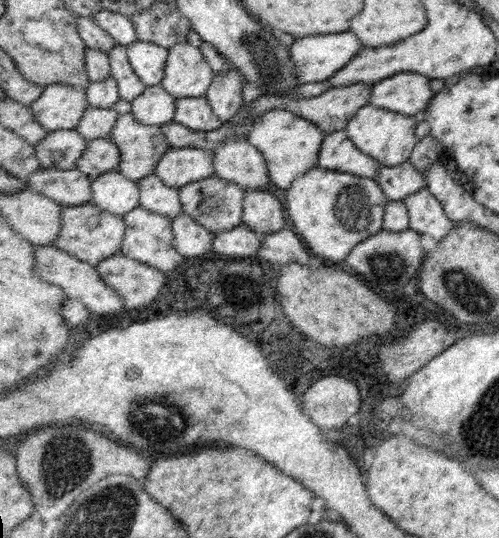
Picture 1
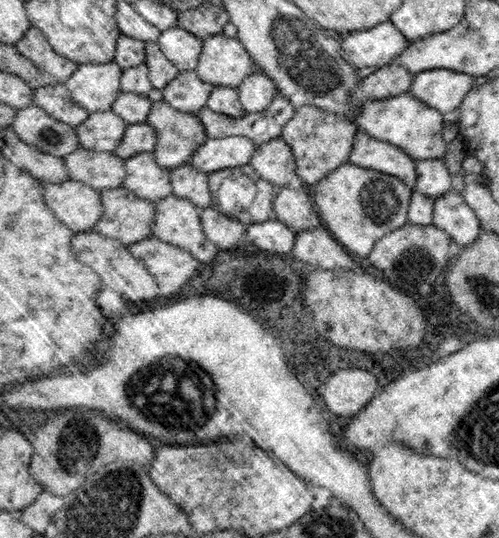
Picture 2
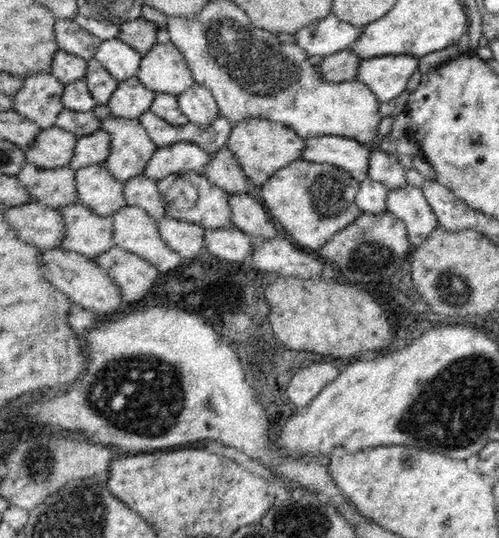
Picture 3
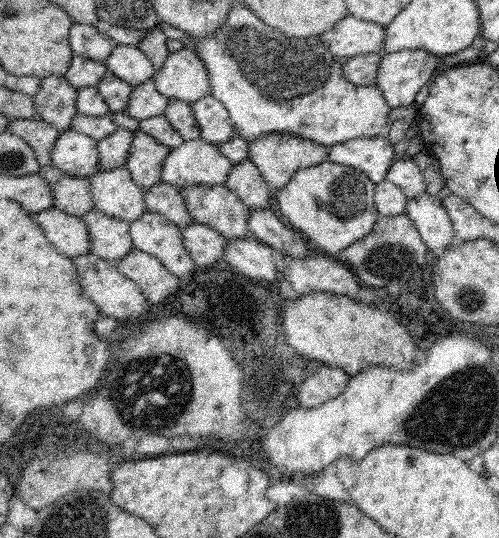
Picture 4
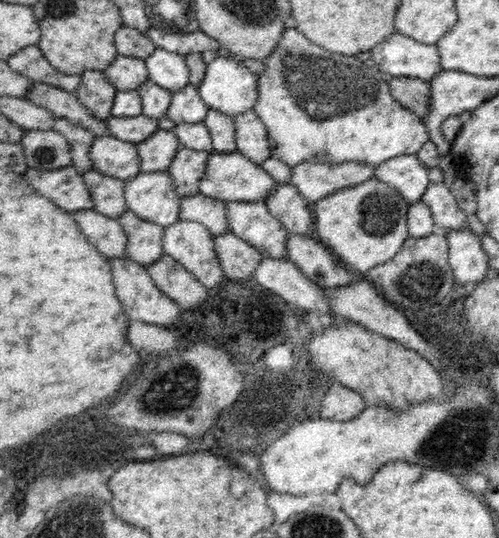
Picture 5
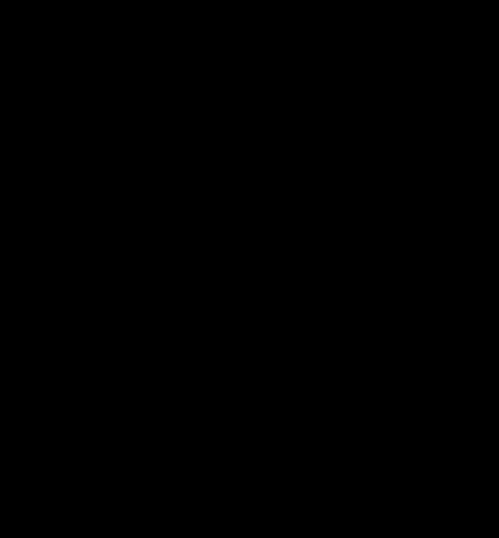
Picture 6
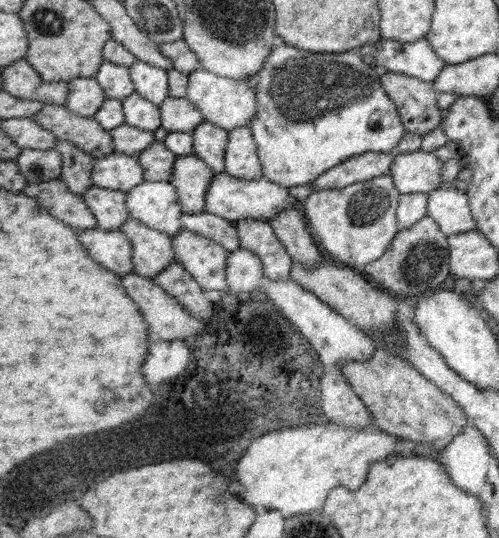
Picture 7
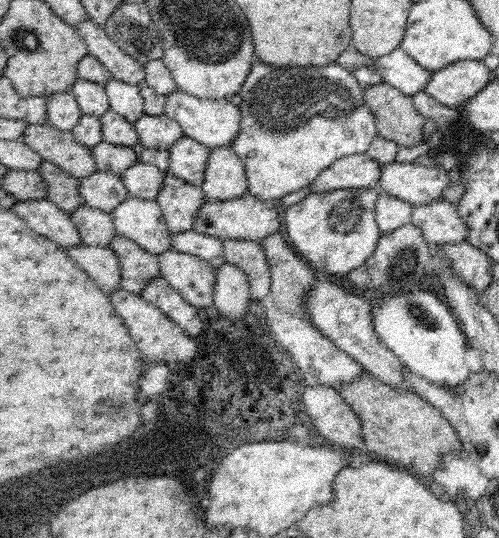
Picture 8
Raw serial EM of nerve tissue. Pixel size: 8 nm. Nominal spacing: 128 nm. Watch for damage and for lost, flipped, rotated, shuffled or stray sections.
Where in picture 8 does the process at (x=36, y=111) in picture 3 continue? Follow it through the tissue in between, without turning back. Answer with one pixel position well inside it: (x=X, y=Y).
(x=65, y=112)

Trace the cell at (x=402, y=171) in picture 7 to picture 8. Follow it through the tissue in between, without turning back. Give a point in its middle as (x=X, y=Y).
(x=421, y=186)

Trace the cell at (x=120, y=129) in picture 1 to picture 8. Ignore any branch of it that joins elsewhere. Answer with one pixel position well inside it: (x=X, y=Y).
(x=182, y=201)

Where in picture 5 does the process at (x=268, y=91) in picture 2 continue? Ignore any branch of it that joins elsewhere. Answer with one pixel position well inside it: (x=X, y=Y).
(x=252, y=136)

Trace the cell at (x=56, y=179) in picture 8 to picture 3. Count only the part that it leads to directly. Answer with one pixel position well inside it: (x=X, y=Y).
(x=9, y=125)

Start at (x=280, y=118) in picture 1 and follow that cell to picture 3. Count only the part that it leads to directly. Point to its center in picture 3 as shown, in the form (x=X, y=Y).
(x=262, y=147)

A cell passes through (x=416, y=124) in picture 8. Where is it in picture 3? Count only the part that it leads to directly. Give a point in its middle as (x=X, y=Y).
(x=342, y=67)

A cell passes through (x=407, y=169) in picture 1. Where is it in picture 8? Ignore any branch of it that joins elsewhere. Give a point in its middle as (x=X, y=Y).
(x=442, y=222)

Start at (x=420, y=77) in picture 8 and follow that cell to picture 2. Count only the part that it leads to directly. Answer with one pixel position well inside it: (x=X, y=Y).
(x=377, y=48)

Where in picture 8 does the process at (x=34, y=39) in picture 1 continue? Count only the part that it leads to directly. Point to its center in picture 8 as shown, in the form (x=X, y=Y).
(x=45, y=51)

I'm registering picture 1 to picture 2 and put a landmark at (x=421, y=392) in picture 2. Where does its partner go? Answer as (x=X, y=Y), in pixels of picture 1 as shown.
(x=404, y=398)

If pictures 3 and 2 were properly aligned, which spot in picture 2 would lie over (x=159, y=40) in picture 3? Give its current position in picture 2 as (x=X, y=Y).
(x=224, y=36)

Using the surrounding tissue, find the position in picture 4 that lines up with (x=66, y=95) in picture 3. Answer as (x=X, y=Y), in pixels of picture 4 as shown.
(x=78, y=97)

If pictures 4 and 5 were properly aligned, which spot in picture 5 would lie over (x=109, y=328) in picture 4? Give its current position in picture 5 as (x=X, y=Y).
(x=128, y=328)

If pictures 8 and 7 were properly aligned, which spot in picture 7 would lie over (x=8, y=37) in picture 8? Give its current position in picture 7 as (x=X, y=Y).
(x=35, y=20)

